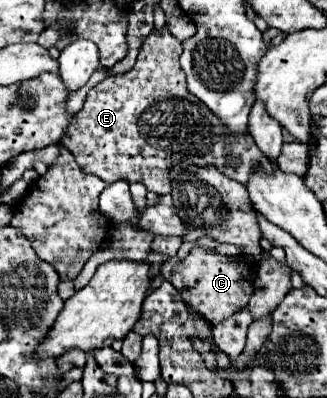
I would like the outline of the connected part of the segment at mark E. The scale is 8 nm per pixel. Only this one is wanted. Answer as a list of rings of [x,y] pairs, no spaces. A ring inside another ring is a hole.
[[[168,29],[152,31],[142,43],[136,65],[128,73],[110,75],[88,91],[84,107],[72,117],[72,123],[62,137],[62,145],[72,151],[80,169],[100,177],[106,183],[114,183],[118,179],[128,181],[130,185],[142,183],[148,191],[154,191],[158,195],[170,193],[168,171],[174,161],[188,161],[194,165],[218,165],[224,175],[240,183],[246,183],[256,169],[262,169],[268,175],[276,171],[276,165],[254,145],[254,139],[250,135],[230,135],[226,127],[206,109],[206,105],[202,105],[198,97],[188,93],[186,77],[178,63],[180,55],[182,43],[174,39]]]

